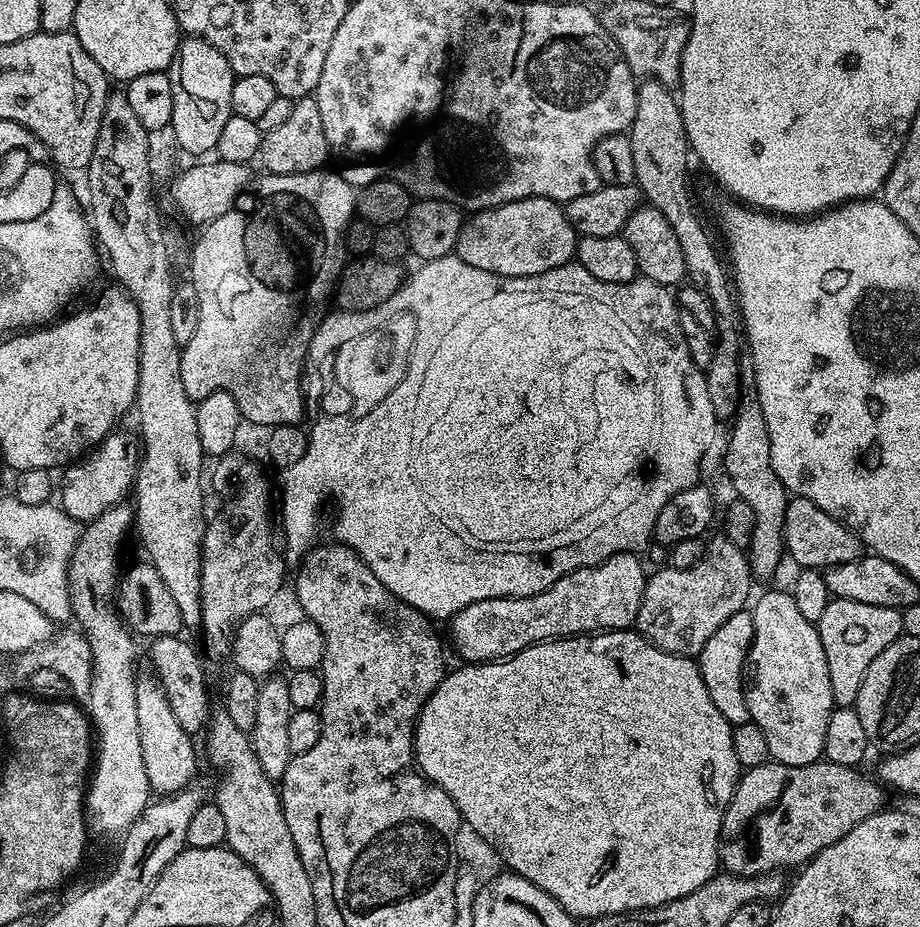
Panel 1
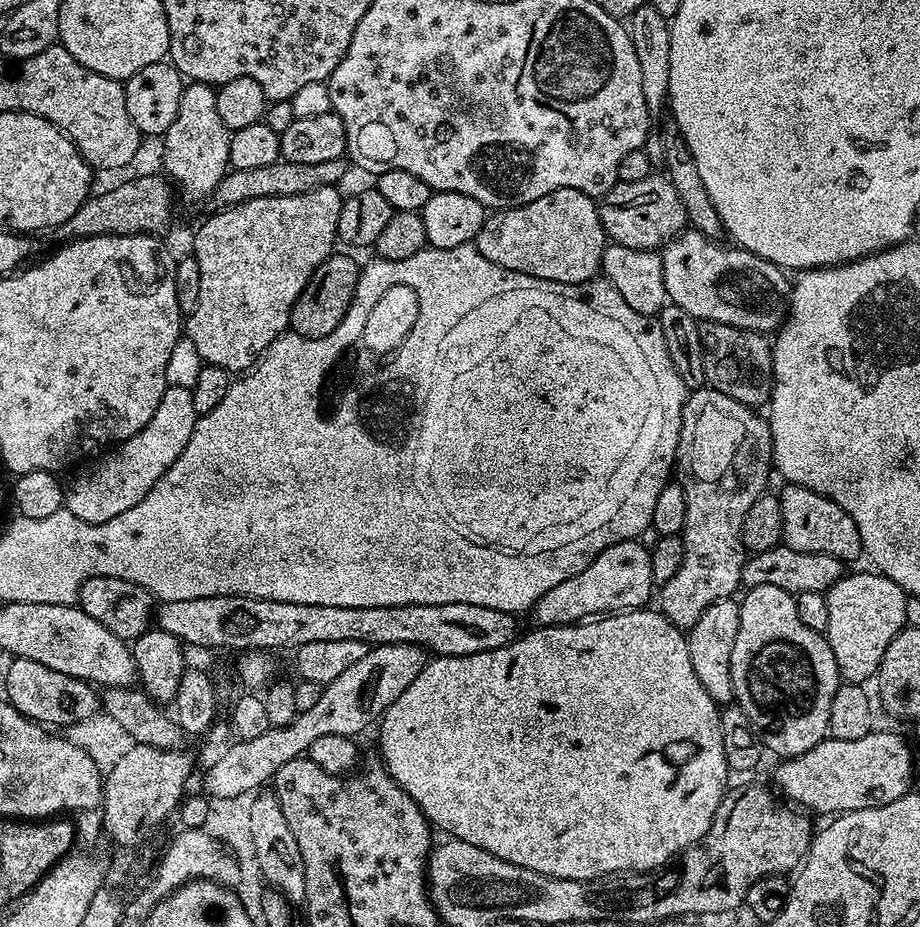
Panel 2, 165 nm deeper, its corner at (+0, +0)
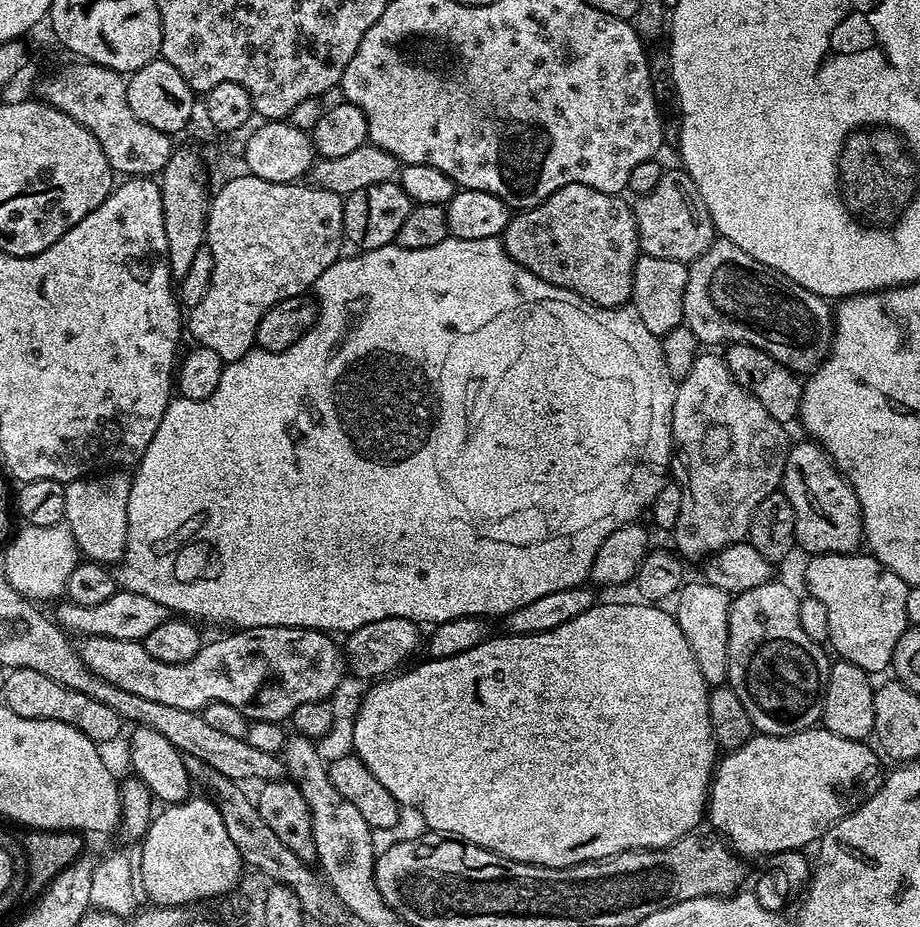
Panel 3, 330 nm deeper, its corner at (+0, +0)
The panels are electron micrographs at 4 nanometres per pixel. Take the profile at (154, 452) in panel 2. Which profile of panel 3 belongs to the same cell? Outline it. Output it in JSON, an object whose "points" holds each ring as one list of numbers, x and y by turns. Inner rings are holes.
{"points":[[108,470,103,474,69,480,64,485,66,490,64,523,72,532,81,557,105,566,116,566,121,563,124,554,124,535,128,532,131,485,129,473,124,470]]}

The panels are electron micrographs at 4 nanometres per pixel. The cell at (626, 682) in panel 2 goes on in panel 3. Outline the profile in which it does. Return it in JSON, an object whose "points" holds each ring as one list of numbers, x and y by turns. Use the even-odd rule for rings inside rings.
{"points":[[597,602,590,610,586,610,586,614,578,614,578,618,570,618,570,622,562,622,562,626,554,630,546,630,529,636,503,634,504,636,494,637,493,635,478,646,474,646,474,650,466,650,450,658,437,660,428,658,425,659,425,664,420,664,417,668,409,667,399,674,393,674,373,683,369,687,372,689,365,694,364,701,361,702,360,709,356,712,356,721,352,724,352,744,356,747,353,748,355,755,359,756,362,762,366,762,370,774,374,774,374,778,378,778,378,782,382,782,382,786,386,786,386,790,394,794,398,803,405,809,413,808,429,824,427,827,431,831,467,840,469,844,489,848,491,852,496,852,499,856,505,856,523,864,541,864,544,868,572,868,575,864,591,864,593,860,605,860,608,856,617,856,623,852,669,848,676,840,685,839,689,834,695,833,692,831,695,830,696,823,705,819,708,789,712,783,712,773,716,771,718,763,718,755,716,756,718,745,710,726,710,710,708,709,710,685,702,678,702,670,698,670,698,661,694,659,694,650,690,650,690,642,686,642,686,634,682,634,676,617,671,611,663,612,663,607,654,604,611,603]]}

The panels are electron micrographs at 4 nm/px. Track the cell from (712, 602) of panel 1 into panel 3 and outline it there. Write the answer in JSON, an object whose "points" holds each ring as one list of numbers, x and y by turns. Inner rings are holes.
{"points":[[701,354,697,356,694,366,690,366,690,374,686,374,686,378,679,381,676,388,677,396,674,398,673,408,673,454,670,472,674,477,675,483,679,484,682,490,682,510,678,510,678,522,675,528,671,529,670,536,676,539,674,548,681,557,689,558,688,556,700,556,699,558,707,558,714,552,722,551,726,546,741,543,741,541,747,537,750,518,754,514,758,502,762,502,762,498,766,498,771,492,777,491,777,489,781,487,784,479,784,463,788,457,790,439,788,440,787,434,784,433,787,432,785,425,779,424,774,418,770,418,770,414,766,414,762,402,755,400,755,398,736,381,734,374,730,374,728,363,724,361,723,355,707,356,707,354]]}

